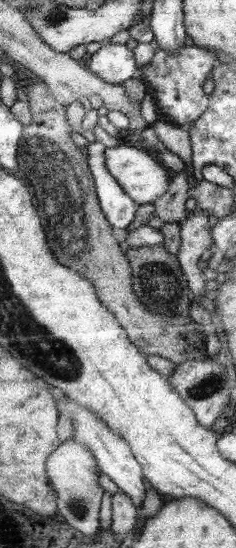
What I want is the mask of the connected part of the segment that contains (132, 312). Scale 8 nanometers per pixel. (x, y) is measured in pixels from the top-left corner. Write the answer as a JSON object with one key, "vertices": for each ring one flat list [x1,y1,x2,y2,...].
{"vertices":[[30,79,26,89,33,118,29,125,23,126,18,168,36,192,36,209,42,217,46,243,52,255,58,259,58,263,80,273,92,283,108,311,119,319,132,341,145,355,160,356,175,364,188,360,204,361,204,326,194,322,190,316,152,314,134,290,134,273,131,272,126,252,119,245,118,232,100,207,95,178,88,171,82,151,70,139,68,127,71,123,67,105,54,97,42,79,40,82]]}

